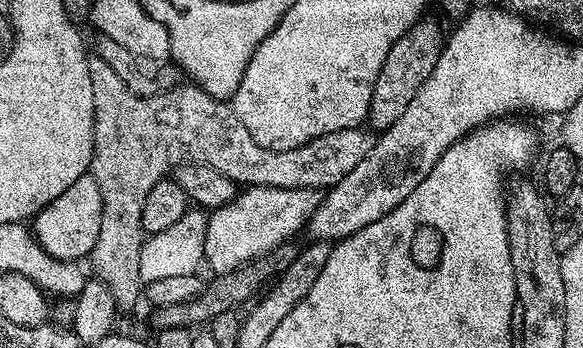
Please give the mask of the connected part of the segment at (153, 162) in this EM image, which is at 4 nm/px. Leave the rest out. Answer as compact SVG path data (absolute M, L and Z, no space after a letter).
M88 56L89 63L89 79L93 82L93 111L95 112L95 125L93 126L93 143L95 144L95 154L91 157L90 174L95 178L99 194L101 195L101 231L97 231L97 243L93 243L89 254L89 262L95 268L94 276L105 283L109 287L109 291L113 291L113 299L116 306L120 310L127 309L130 305L135 305L141 301L141 290L144 288L145 282L143 276L143 242L145 234L141 227L141 207L145 207L145 198L148 197L149 191L153 191L153 187L157 187L157 183L164 180L172 171L181 165L188 163L193 165L208 165L217 171L221 171L221 175L225 175L229 180L235 182L239 187L250 187L260 185L261 187L285 187L286 189L318 189L326 191L335 185L341 179L345 179L345 175L349 175L349 171L353 171L353 167L357 167L357 163L361 163L361 159L365 159L365 155L369 155L369 151L373 151L375 146L376 134L374 132L366 133L363 127L353 129L342 129L341 131L333 131L326 133L320 137L315 137L309 143L305 143L301 147L293 147L292 149L266 149L263 145L256 145L254 139L249 135L249 131L245 128L245 123L241 123L241 119L235 113L234 104L227 101L219 101L216 97L210 97L203 89L194 83L183 83L174 89L167 90L166 93L158 93L152 97L139 97L133 91L129 91L129 87L125 87L125 83L121 83L113 67L109 67L109 63L105 63L97 56Z

